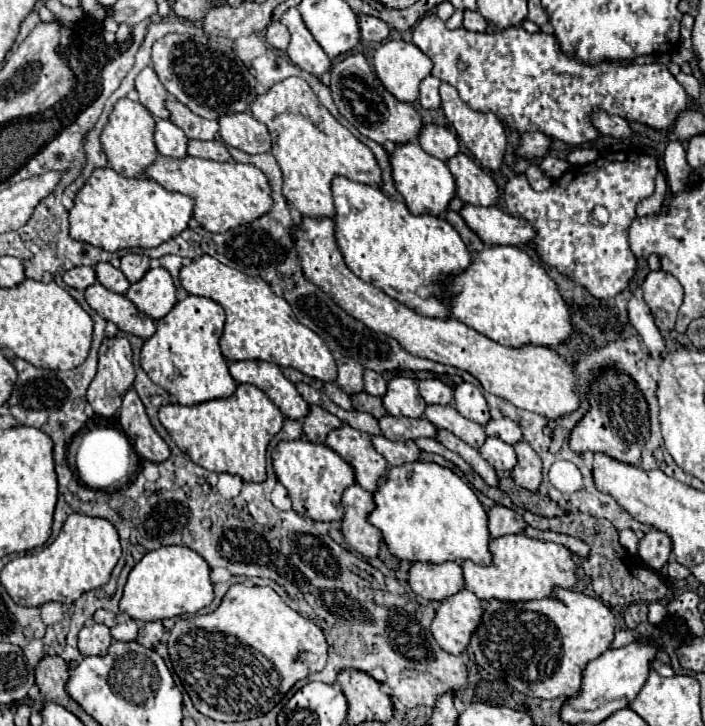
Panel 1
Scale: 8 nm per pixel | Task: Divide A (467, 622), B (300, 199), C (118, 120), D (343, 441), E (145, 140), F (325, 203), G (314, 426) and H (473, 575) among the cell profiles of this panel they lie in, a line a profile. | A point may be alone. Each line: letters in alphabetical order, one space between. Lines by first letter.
A
B F
C E
D
G
H

